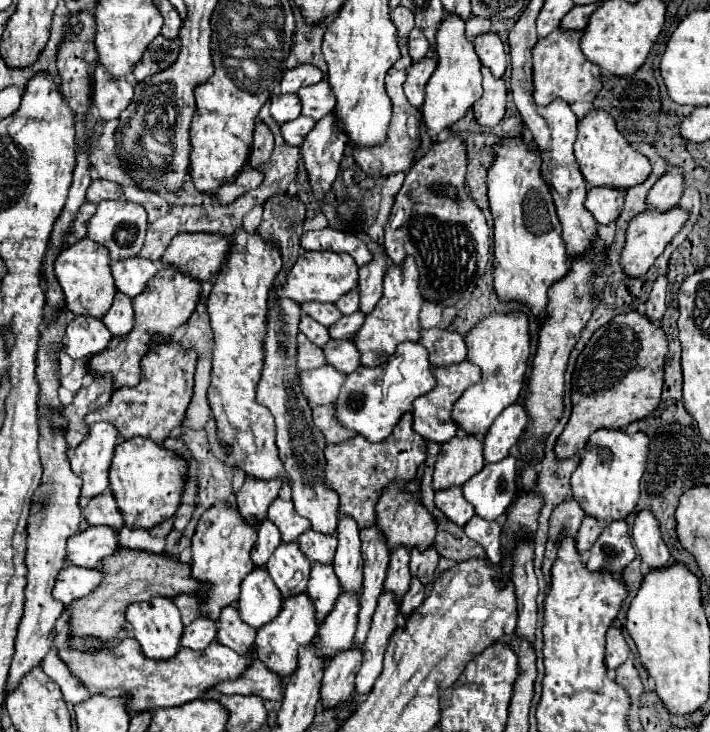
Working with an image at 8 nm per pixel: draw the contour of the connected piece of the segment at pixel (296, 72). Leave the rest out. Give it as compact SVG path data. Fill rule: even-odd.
M298 65L290 71L284 73L282 81L280 81L280 93L286 95L286 93L298 93L300 87L304 85L314 85L322 81L322 71L312 67L312 65Z

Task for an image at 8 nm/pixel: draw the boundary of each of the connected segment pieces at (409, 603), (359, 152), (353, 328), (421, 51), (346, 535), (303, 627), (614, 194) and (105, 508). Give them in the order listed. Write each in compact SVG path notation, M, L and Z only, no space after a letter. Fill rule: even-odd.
M414 577L412 583L410 583L408 593L404 595L404 599L402 599L402 603L400 603L400 613L402 613L404 617L412 615L412 611L418 609L418 607L422 605L422 601L424 601L424 585Z
M390 69L385 77L386 93L392 99L392 107L394 107L392 121L390 121L390 127L388 127L388 133L386 133L386 141L382 145L364 147L364 149L358 149L358 147L350 145L352 153L354 153L354 161L370 177L386 177L386 175L392 175L392 173L398 173L398 171L406 171L412 165L412 157L414 157L414 151L418 147L418 131L410 131L408 123L420 123L422 115L416 107L412 107L408 103L406 95L402 91L404 79L406 79L406 71L396 71L396 69Z
M356 311L352 315L344 315L342 319L338 319L334 325L328 327L328 333L330 333L330 339L352 339L356 335L356 331L360 329L360 325L364 323L364 313Z
M414 27L414 29L410 31L410 35L408 35L408 53L410 53L410 57L412 57L412 63L424 59L424 57L428 55L428 51L430 51L430 45L428 45L424 33Z
M340 517L336 537L338 549L334 557L334 573L340 581L342 593L360 593L362 589L362 555L358 527L352 517Z
M302 593L296 597L288 597L282 605L280 615L274 621L270 621L268 625L264 625L262 629L258 629L258 633L256 633L256 655L260 661L264 661L264 665L272 673L286 679L298 667L298 649L310 645L316 631L318 631L318 625L314 621L314 605L308 599L308 595Z
M596 187L588 191L584 207L592 213L598 225L610 225L616 221L624 207L624 195L618 189Z
M102 493L102 495L92 497L82 513L86 515L86 521L90 525L110 525L114 529L120 529L124 525L122 513L112 493Z

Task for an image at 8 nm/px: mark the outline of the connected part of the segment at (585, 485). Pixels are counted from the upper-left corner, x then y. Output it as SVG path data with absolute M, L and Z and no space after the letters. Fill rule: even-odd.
M598 429L590 435L580 465L572 473L572 495L586 511L586 515L590 515L584 517L576 535L580 553L588 551L596 543L602 533L602 525L606 527L612 521L626 519L626 515L636 507L640 495L640 479L648 463L648 445L650 441L642 431L630 437L622 429ZM612 453L622 453L626 457L612 457Z

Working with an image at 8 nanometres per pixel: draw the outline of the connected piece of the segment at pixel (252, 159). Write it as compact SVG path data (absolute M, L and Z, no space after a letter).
M258 123L254 129L254 141L252 141L252 153L248 157L248 165L258 169L270 159L270 153L274 149L274 137L270 129L264 123Z

